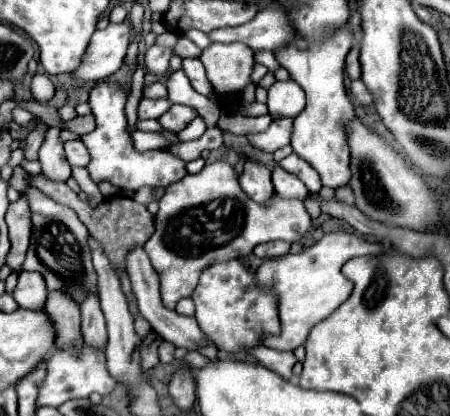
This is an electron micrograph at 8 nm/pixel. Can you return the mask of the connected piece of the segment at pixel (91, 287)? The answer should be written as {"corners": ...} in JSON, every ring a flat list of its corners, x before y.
{"corners":[[38,189,24,193,32,209,32,239,24,261,24,271,42,273,48,291,64,291,72,295,76,303,82,303,90,293,98,293,98,275,92,265,92,249,88,247,88,229,80,223,76,213,68,207,54,203]]}

